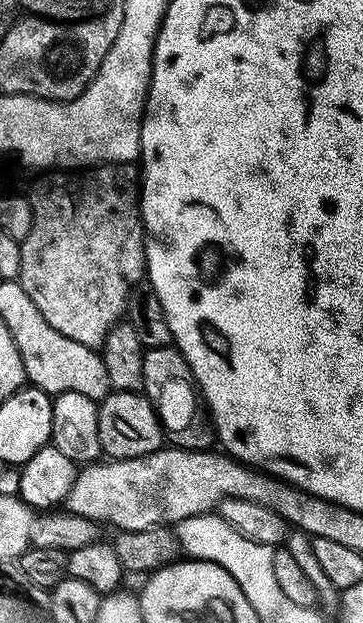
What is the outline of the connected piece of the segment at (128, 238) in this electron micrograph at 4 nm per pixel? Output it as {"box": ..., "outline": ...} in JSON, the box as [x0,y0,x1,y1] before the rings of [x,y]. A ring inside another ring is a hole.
{"box":[19,162,146,351],"outline":[[[107,162],[94,164],[88,168],[78,169],[76,172],[49,172],[33,186],[33,191],[28,191],[27,197],[31,204],[33,219],[31,220],[31,232],[21,242],[23,252],[23,268],[19,279],[23,292],[31,296],[35,308],[43,312],[43,320],[55,328],[55,332],[63,332],[71,340],[83,344],[87,348],[100,351],[107,340],[107,332],[115,328],[117,323],[126,317],[129,308],[129,295],[132,294],[134,286],[146,277],[145,269],[145,226],[141,222],[141,191],[139,189],[139,170],[136,165],[128,162]]]}

